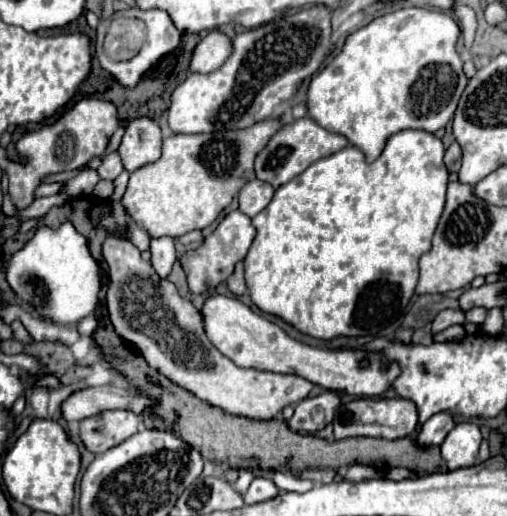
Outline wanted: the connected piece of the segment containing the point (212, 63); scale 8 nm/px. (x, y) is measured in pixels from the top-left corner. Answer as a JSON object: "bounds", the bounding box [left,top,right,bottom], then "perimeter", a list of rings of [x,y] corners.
{"bounds":[190,31,232,73],"perimeter":[[[210,31],[194,49],[190,71],[212,73],[232,55],[232,39],[222,31]]]}

